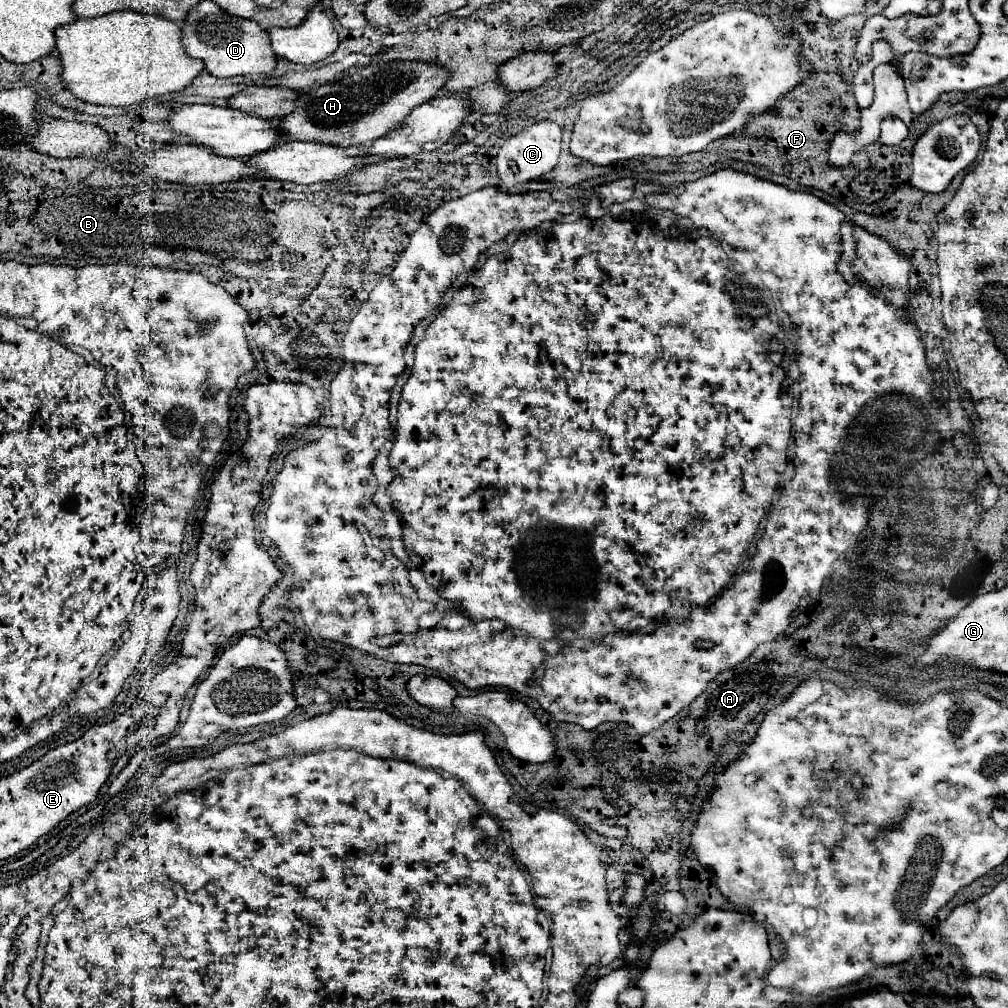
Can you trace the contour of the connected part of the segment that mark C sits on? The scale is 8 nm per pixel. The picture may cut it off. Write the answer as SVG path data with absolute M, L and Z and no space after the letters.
M552 121L534 123L532 127L510 137L498 149L498 155L496 155L496 171L498 171L498 177L502 179L502 187L512 189L518 183L528 183L550 173L558 163L560 143L562 143L562 133L558 131L558 125Z

